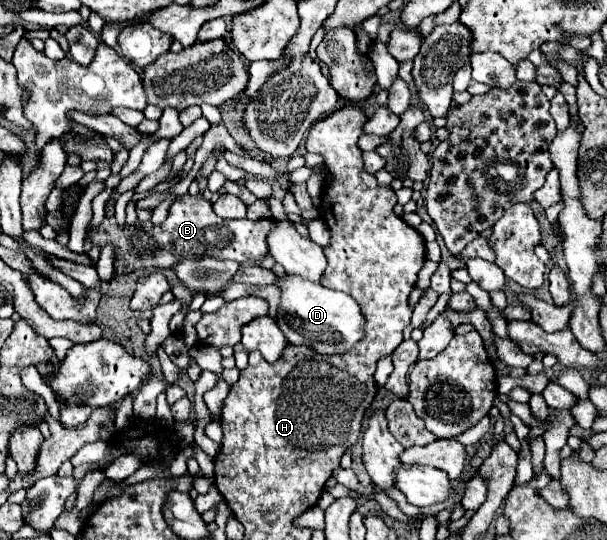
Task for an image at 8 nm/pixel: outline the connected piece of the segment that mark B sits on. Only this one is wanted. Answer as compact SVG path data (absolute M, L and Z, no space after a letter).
M203 194L179 196L169 206L169 216L163 224L155 226L151 222L135 222L119 226L111 216L103 220L99 226L91 226L87 236L93 246L105 248L107 244L115 244L115 274L129 274L143 268L173 268L181 258L199 258L211 256L217 260L237 260L241 264L257 264L263 256L267 256L267 234L273 228L273 220L223 220L219 218L211 202L203 198Z

